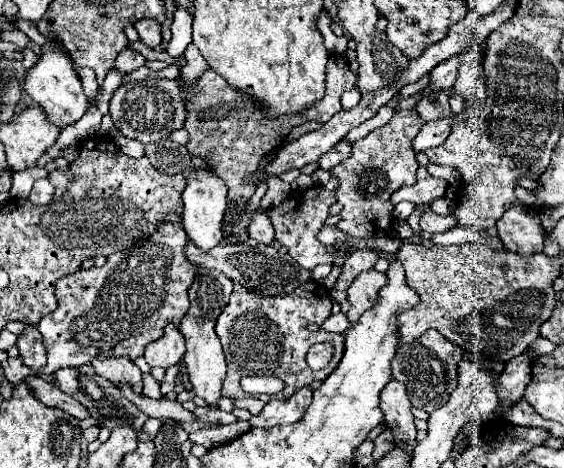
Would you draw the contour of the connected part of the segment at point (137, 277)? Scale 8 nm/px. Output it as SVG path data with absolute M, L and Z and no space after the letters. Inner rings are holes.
M170 212L158 224L156 232L136 248L108 256L102 268L80 268L74 274L62 276L56 282L58 310L44 316L36 326L48 354L44 372L80 368L96 356L128 356L136 360L144 354L146 344L162 338L168 324L178 328L190 306L188 288L200 268L186 258L186 242L188 236L182 228L182 218Z

